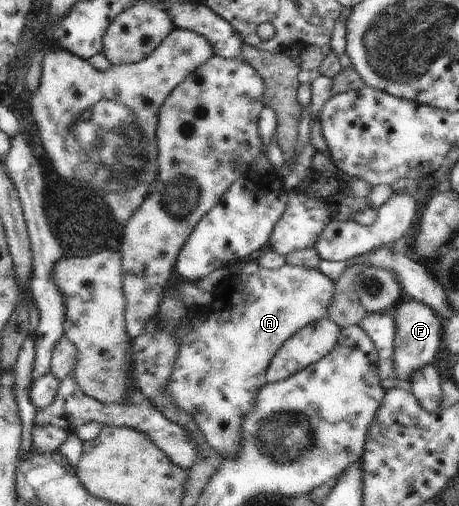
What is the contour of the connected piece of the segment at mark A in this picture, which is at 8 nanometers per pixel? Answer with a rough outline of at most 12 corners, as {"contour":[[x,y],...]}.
{"contour":[[321,271],[226,276],[162,397],[223,460],[277,350],[327,317]]}

